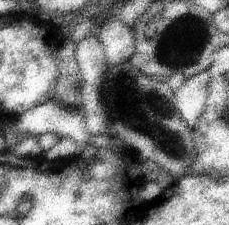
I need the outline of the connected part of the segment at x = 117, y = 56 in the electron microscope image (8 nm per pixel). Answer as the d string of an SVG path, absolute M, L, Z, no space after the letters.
M118 16L108 18L108 22L100 28L98 40L102 42L106 62L110 66L122 64L136 54L136 36L134 30L128 28Z

